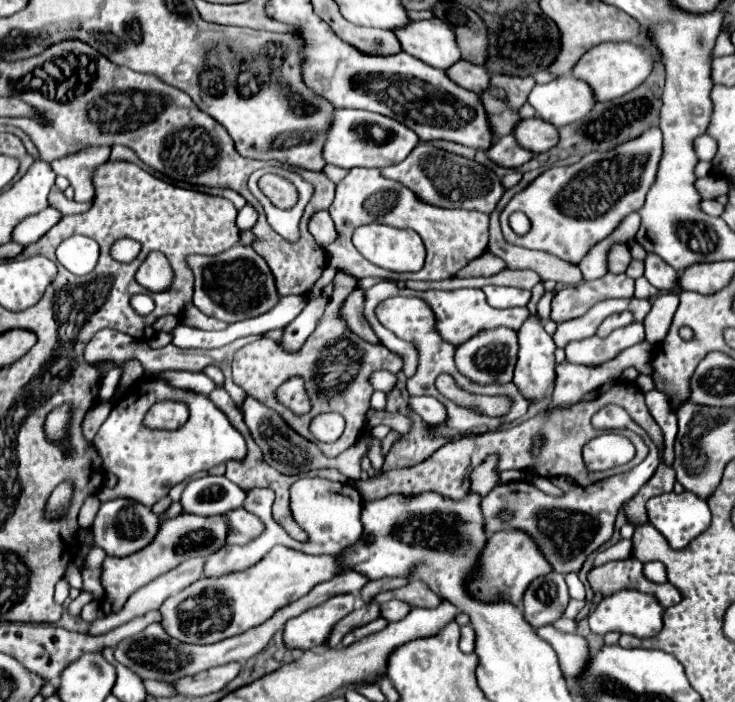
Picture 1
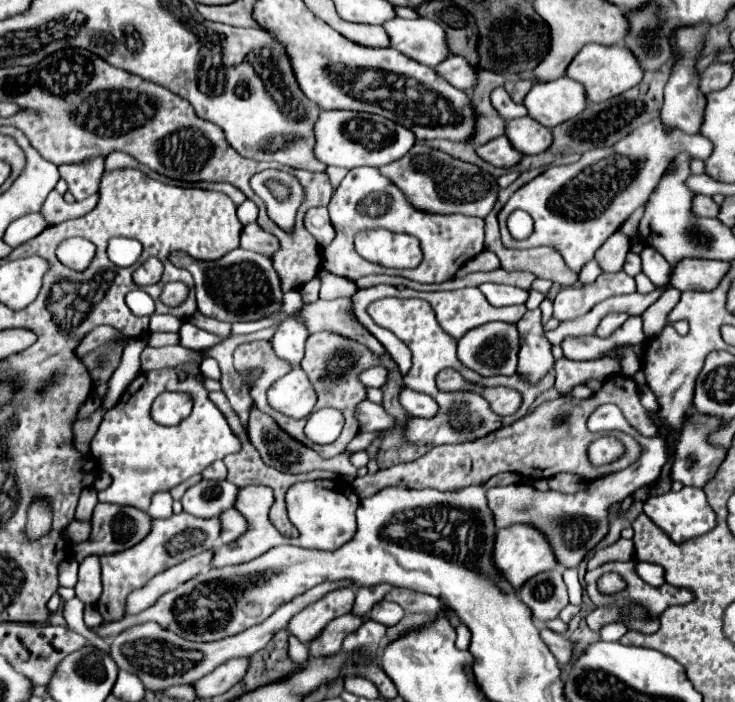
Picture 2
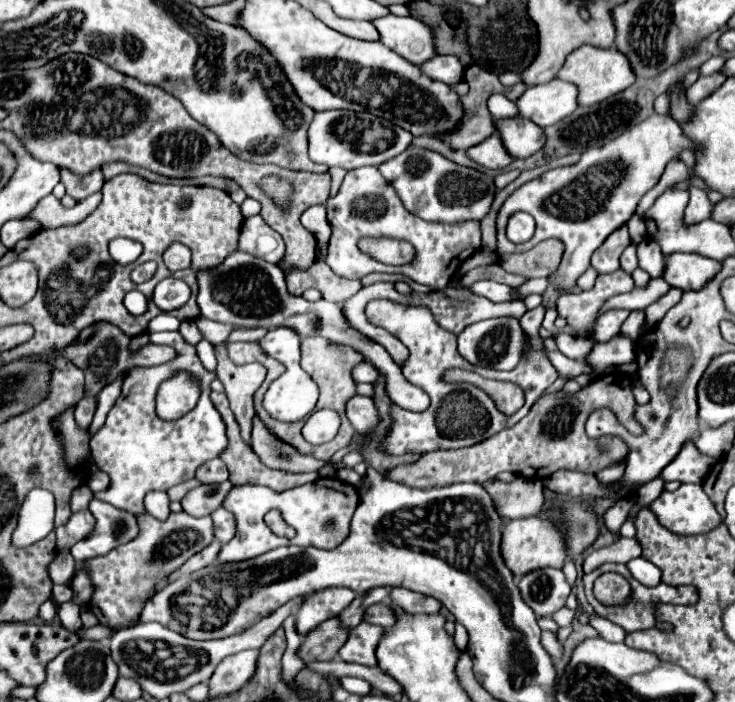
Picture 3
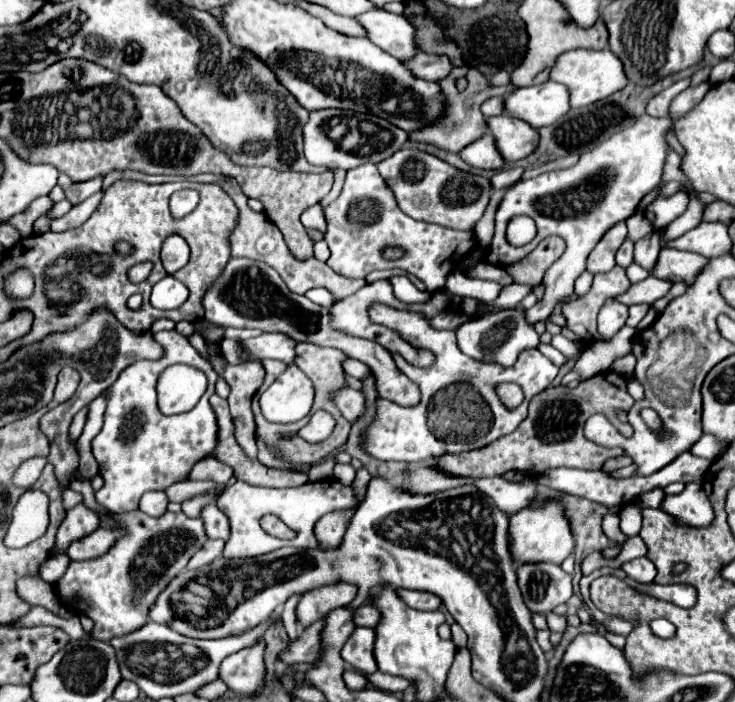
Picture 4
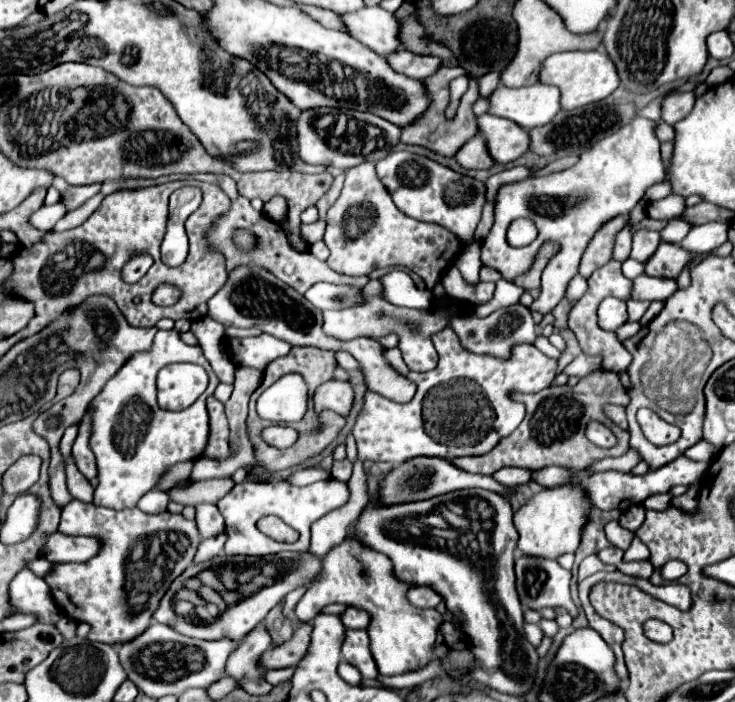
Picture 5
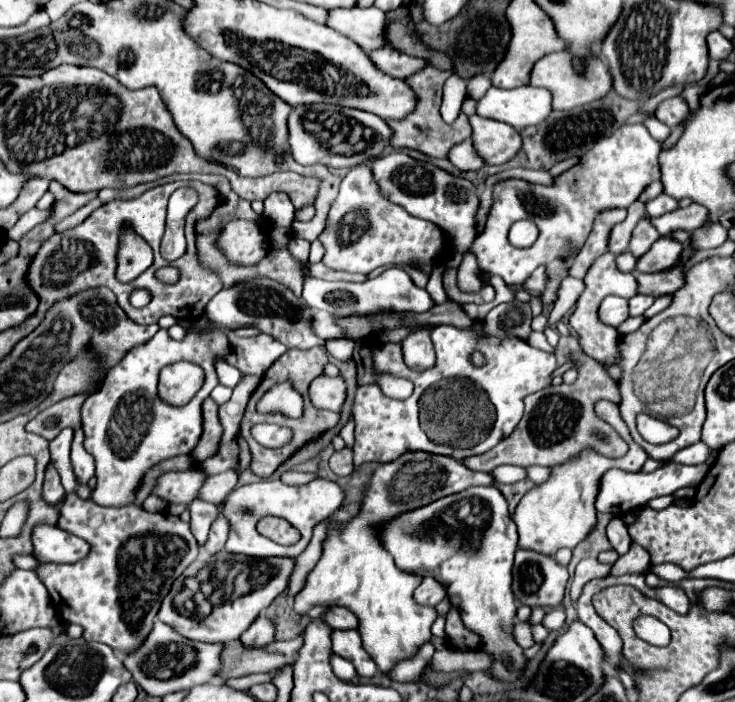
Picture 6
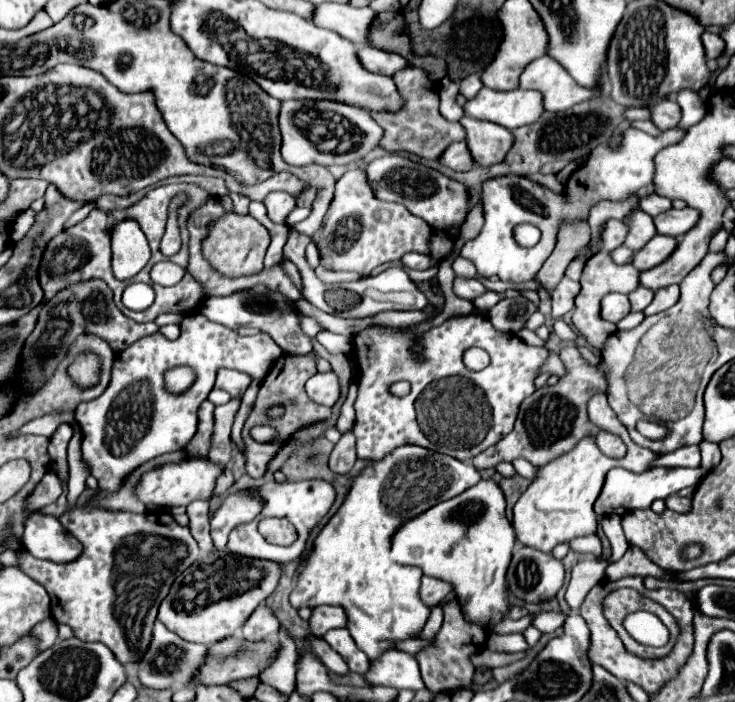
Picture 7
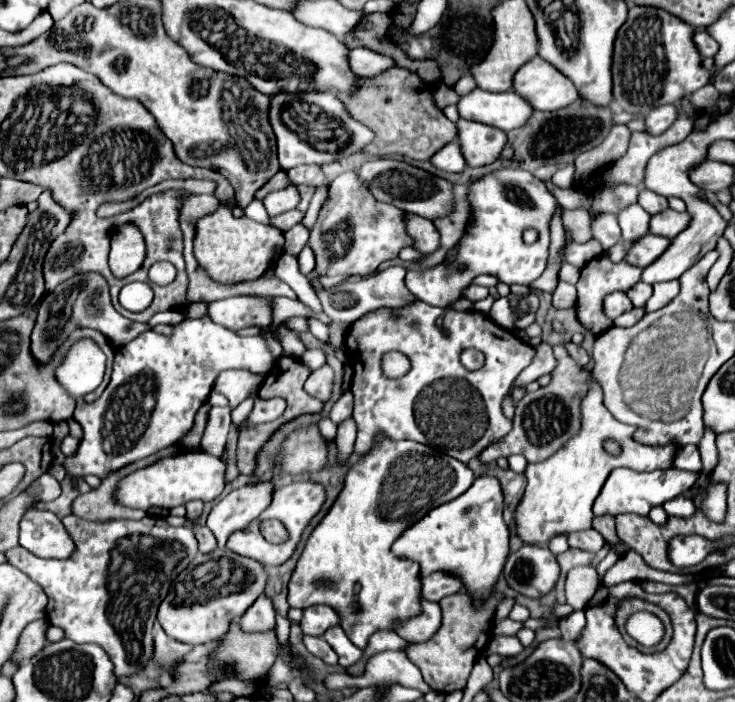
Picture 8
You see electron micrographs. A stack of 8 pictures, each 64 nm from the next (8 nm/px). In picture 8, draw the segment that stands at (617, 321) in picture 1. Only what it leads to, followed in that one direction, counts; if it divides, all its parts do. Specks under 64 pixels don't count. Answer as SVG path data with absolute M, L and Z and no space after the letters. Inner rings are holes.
M612 292L612 294L608 294L604 298L604 312L610 316L610 320L618 318L620 314L624 314L624 312L628 312L632 308L634 306L632 306L630 298L626 296L626 292Z

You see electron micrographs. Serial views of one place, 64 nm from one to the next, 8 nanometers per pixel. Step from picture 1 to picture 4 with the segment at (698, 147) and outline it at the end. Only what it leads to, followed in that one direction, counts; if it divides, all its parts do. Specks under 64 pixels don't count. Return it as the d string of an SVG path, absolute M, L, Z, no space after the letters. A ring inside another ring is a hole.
M644 114L630 128L624 128L622 132L604 140L590 152L582 154L576 166L546 172L532 180L520 180L518 184L506 190L496 212L496 230L492 244L486 250L486 262L508 268L524 260L546 236L560 236L566 242L564 254L544 274L542 300L536 302L532 310L526 310L530 324L546 320L557 303L572 296L572 284L576 276L584 272L588 252L598 244L600 236L616 222L630 218L640 200L662 182L662 166L668 152L664 132L668 130L668 126L670 126L668 118L652 118ZM522 214L530 216L536 222L538 234L530 244L516 248L510 246L506 240L506 224L514 216Z

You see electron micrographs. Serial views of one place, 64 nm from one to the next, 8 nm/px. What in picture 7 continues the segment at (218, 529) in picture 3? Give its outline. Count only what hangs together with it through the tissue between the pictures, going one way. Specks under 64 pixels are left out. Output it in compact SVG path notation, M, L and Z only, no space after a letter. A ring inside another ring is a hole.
M194 500L188 504L188 518L190 518L190 532L198 542L200 550L212 552L212 536L208 526L208 502Z

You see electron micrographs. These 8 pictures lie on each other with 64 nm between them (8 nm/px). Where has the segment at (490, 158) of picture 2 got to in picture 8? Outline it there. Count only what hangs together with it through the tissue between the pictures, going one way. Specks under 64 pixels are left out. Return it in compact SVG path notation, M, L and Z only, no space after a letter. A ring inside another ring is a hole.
M450 142L444 148L440 148L430 158L430 164L438 170L444 170L444 172L462 172L466 168L464 158L460 156L460 146L456 142Z

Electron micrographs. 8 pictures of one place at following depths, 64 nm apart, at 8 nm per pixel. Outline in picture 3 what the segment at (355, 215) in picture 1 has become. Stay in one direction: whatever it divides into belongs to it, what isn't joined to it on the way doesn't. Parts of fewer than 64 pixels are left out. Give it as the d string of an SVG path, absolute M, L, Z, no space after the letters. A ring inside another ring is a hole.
M362 166L350 170L340 186L340 192L326 202L328 222L332 228L332 236L328 242L328 258L326 264L344 278L358 278L362 280L370 272L398 272L404 274L420 284L430 286L432 290L442 290L448 286L460 264L480 250L480 226L478 222L464 222L464 224L440 224L440 222L426 222L402 206L400 198L396 196L394 188L384 180L376 166ZM362 238L398 238L406 240L414 246L412 262L404 266L388 266L380 264L372 256L364 254L358 248Z

